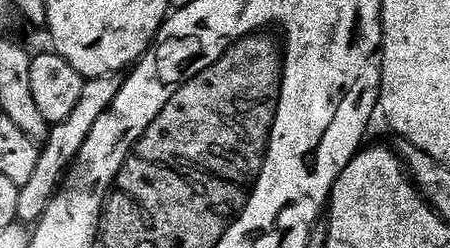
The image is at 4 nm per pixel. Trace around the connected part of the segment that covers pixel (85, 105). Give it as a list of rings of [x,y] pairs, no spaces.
[[[119,74],[99,75],[93,79],[85,79],[82,93],[78,93],[78,102],[69,115],[62,117],[62,121],[51,124],[48,135],[39,144],[38,162],[34,165],[34,173],[30,173],[26,185],[19,187],[18,209],[16,217],[25,225],[35,224],[46,209],[46,205],[58,190],[58,184],[63,180],[71,162],[76,158],[78,149],[82,149],[82,141],[86,141],[86,133],[90,133],[90,125],[102,117],[102,113],[114,101],[122,82]]]

